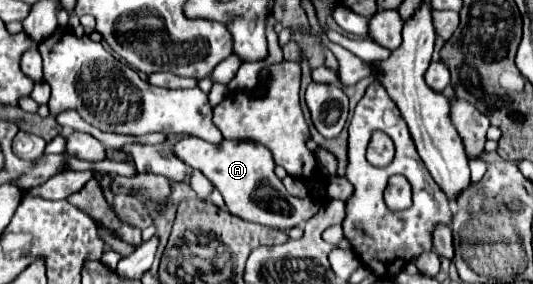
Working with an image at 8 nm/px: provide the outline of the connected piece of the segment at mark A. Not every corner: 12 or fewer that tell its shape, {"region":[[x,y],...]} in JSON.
{"region":[[183,136],[173,152],[247,222],[303,226],[321,206],[297,198],[261,144]]}

